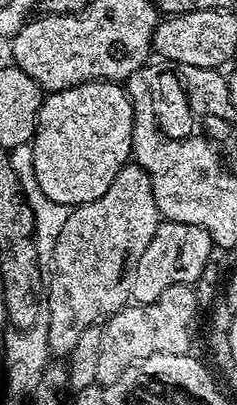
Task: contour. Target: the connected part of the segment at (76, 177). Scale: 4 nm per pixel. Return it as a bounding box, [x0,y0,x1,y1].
[32,81,134,205]

